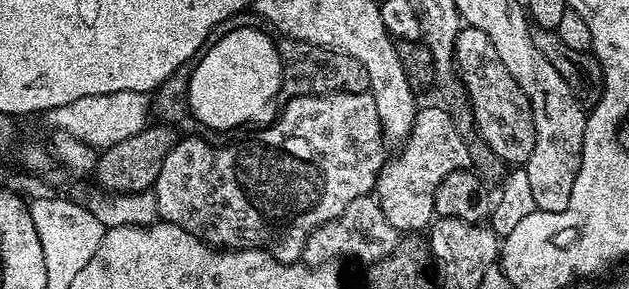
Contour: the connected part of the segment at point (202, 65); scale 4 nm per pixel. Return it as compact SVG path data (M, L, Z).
M236 31L218 43L212 53L204 51L191 70L187 93L196 113L204 119L202 127L223 133L251 124L258 107L280 91L276 86L280 62L279 53L254 31Z

